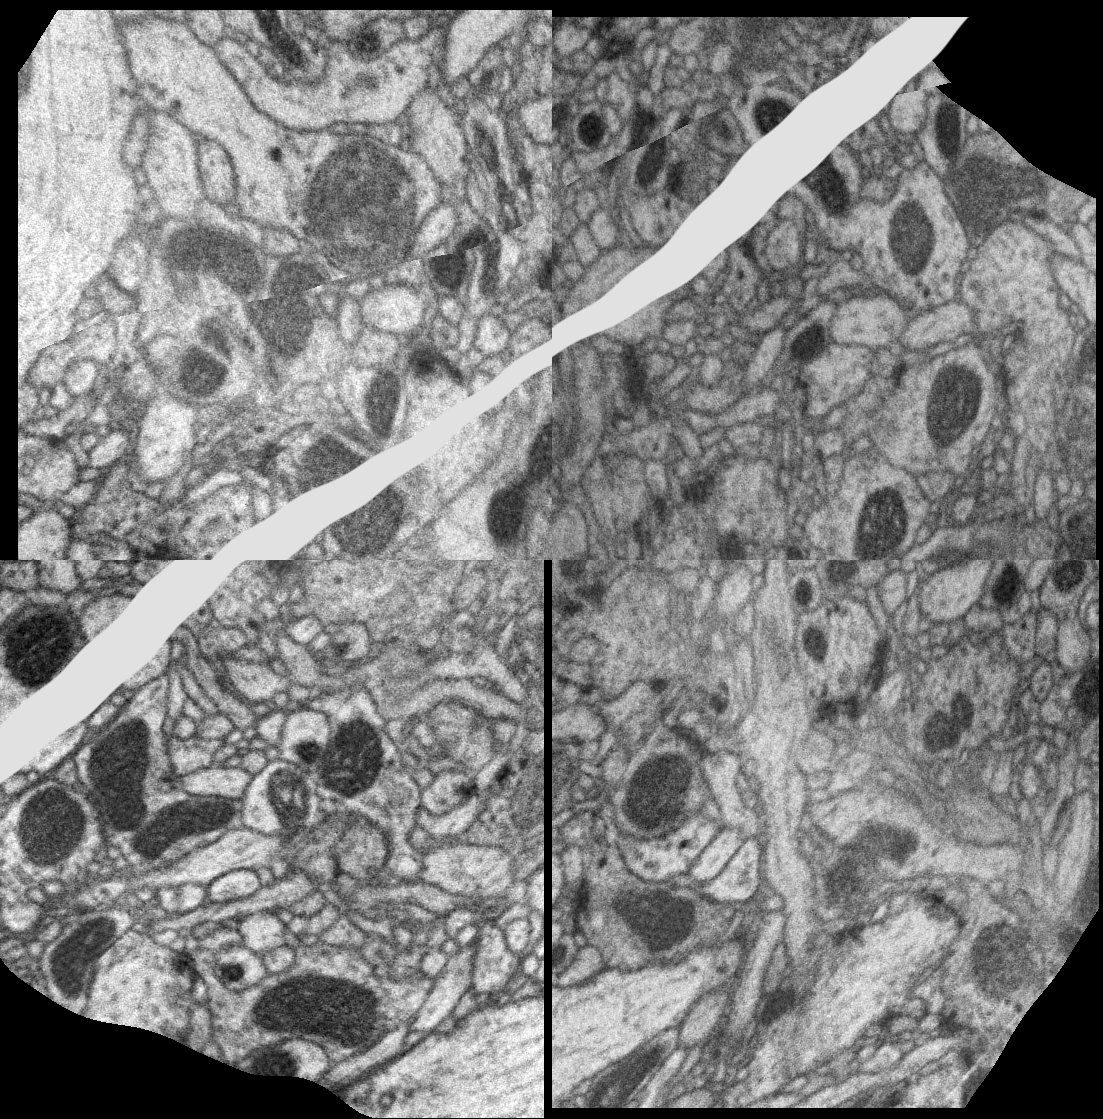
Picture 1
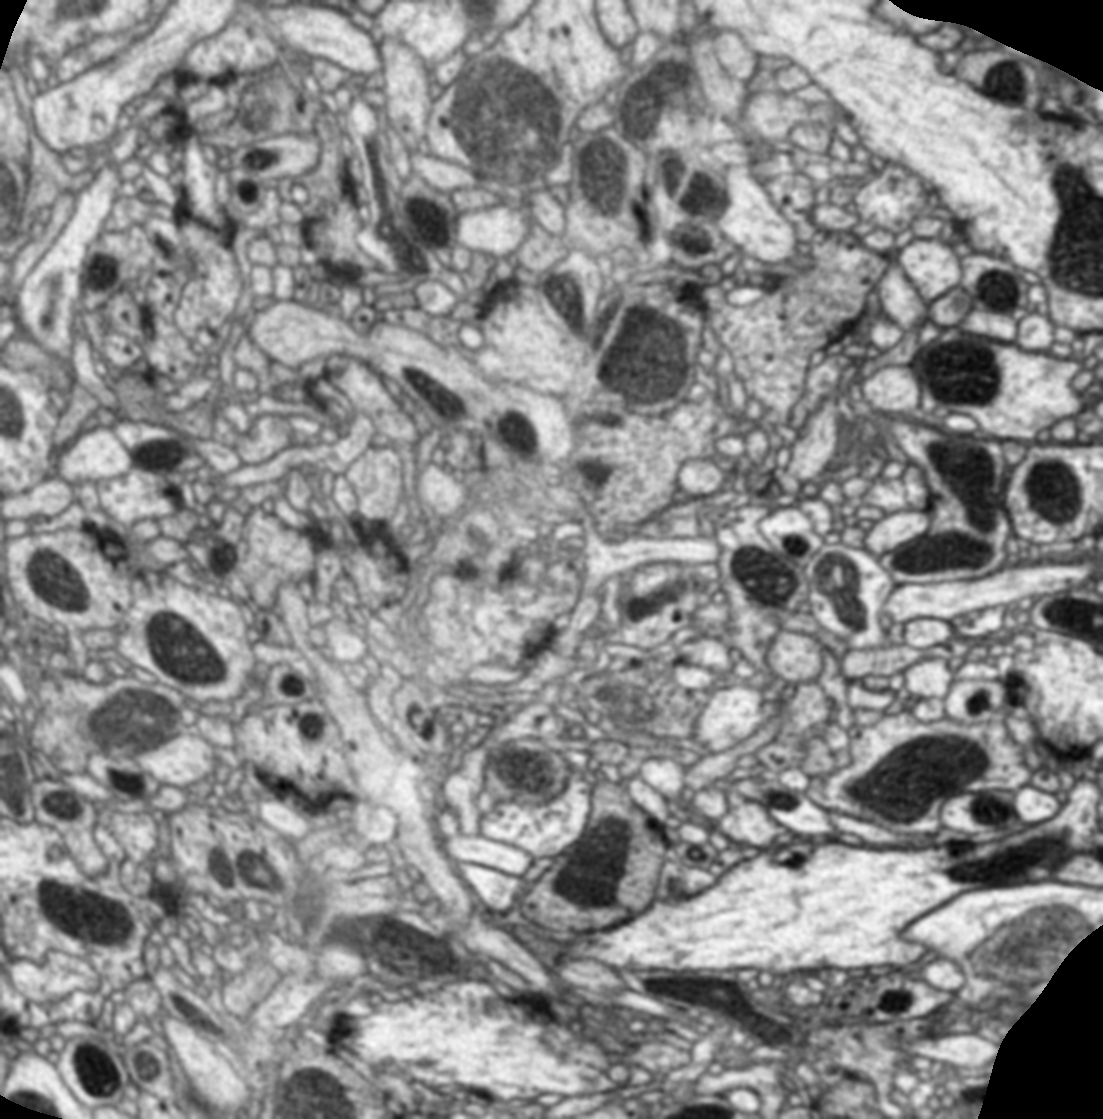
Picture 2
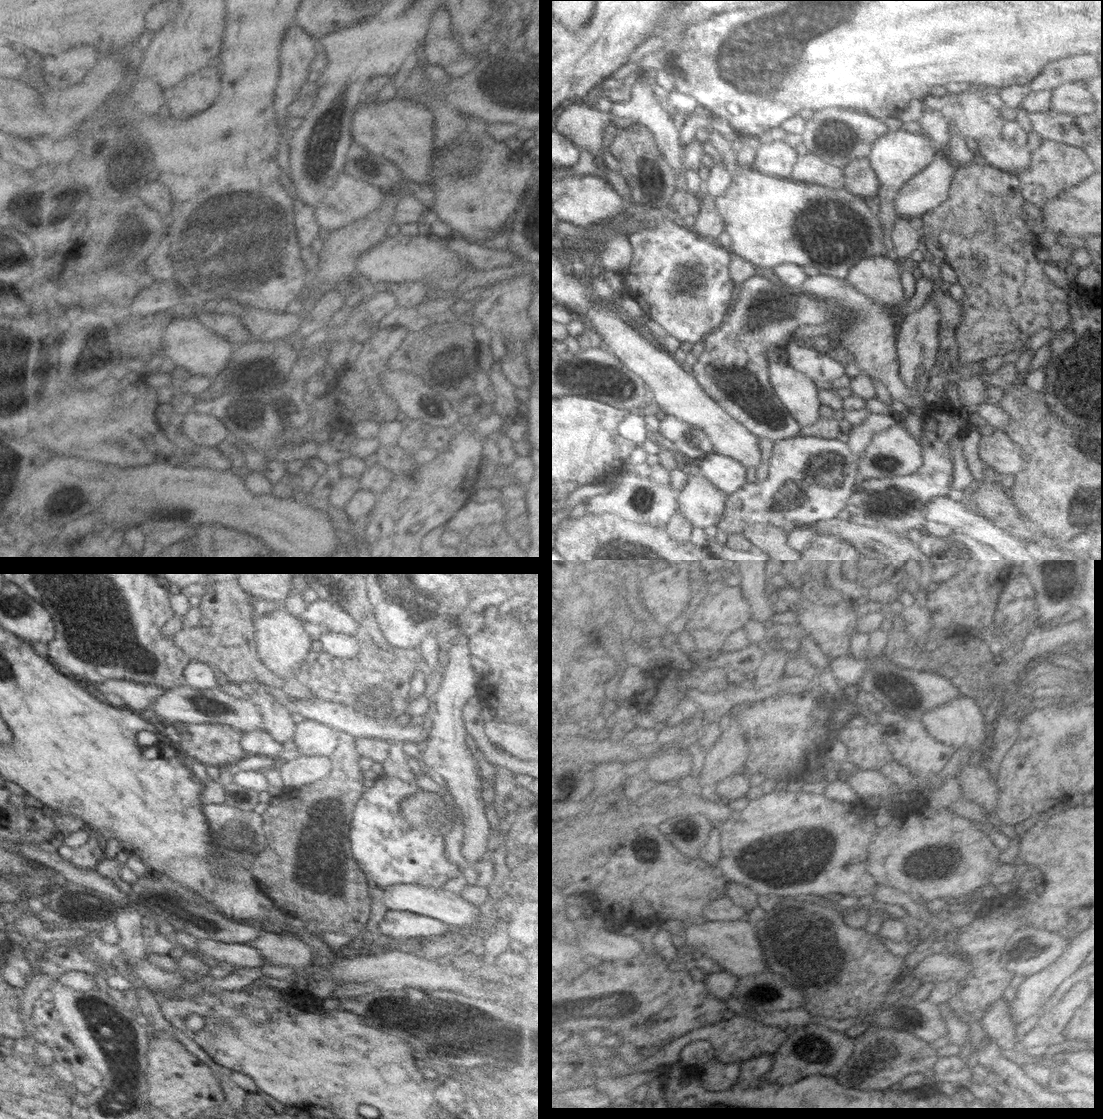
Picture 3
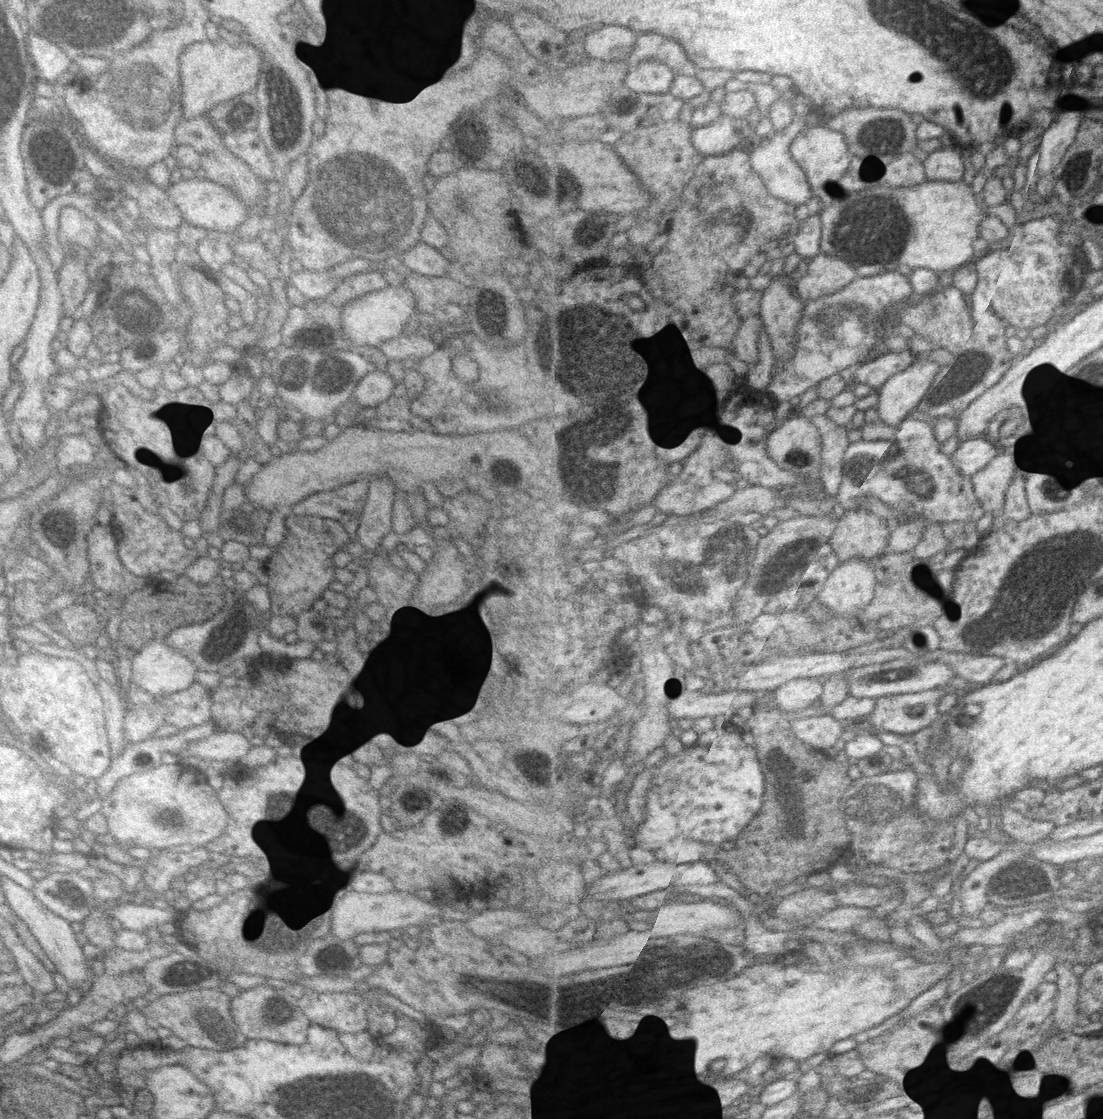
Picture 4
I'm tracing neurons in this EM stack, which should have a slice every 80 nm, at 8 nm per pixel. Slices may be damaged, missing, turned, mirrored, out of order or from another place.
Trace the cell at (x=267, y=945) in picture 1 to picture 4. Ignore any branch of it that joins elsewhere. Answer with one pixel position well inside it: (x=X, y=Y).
(x=992, y=485)

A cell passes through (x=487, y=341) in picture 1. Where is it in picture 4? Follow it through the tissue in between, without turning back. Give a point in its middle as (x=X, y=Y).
(x=375, y=388)

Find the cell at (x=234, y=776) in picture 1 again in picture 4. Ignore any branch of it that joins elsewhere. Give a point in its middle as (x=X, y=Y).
(x=902, y=395)

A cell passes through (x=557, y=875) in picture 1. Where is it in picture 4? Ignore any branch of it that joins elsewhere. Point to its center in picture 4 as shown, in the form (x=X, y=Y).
(x=794, y=697)

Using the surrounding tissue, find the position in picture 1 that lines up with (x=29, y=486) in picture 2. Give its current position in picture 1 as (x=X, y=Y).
(x=927, y=312)

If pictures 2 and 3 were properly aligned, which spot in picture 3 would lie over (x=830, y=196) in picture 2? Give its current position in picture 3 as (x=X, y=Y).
(x=1027, y=146)

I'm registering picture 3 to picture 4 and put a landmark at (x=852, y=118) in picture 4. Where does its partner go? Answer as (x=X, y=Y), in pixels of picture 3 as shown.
(x=867, y=120)

